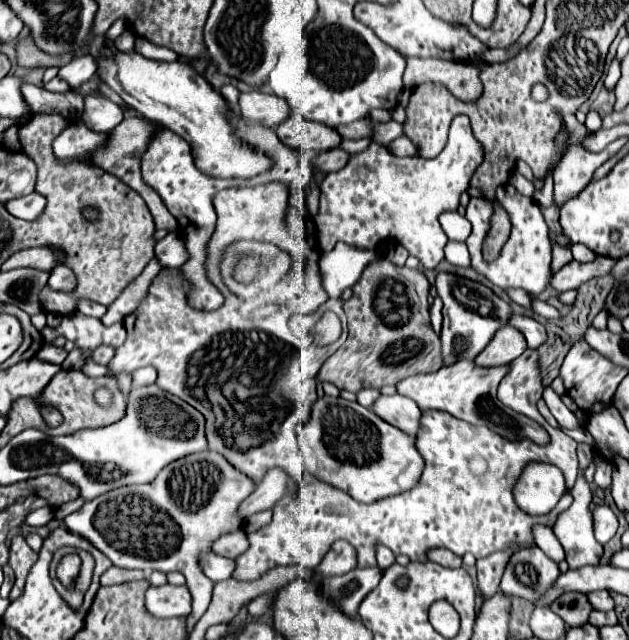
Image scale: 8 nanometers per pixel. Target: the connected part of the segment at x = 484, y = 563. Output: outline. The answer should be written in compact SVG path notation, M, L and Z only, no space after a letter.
M513 547L507 551L497 551L493 555L477 559L477 587L479 587L483 599L489 599L499 591L505 561L513 555L513 551L519 551L519 547Z

